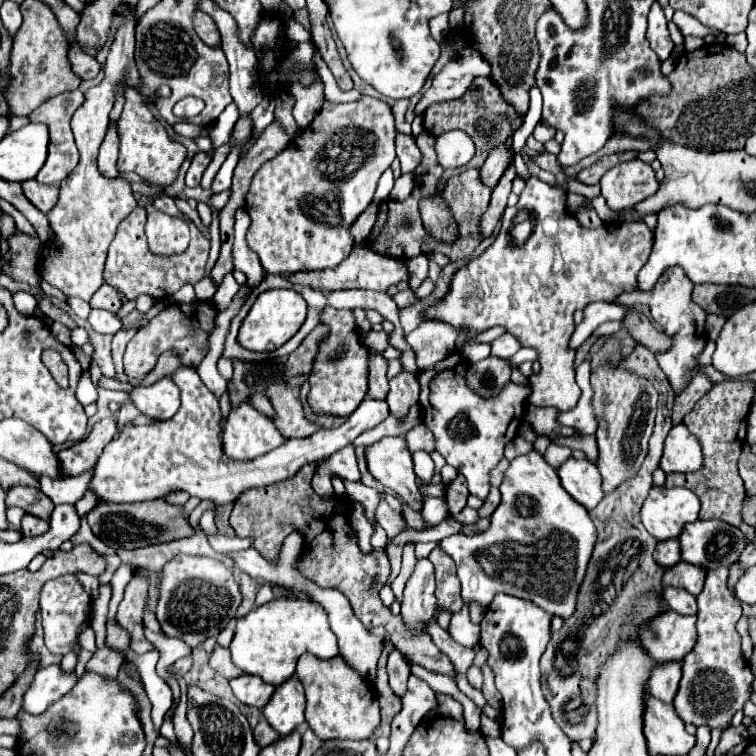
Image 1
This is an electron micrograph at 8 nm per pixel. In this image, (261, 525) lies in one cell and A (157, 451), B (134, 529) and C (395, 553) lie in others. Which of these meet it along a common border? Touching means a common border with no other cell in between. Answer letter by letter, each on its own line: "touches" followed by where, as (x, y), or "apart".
A: touches (277, 481)
B: apart
C: touches (390, 564)

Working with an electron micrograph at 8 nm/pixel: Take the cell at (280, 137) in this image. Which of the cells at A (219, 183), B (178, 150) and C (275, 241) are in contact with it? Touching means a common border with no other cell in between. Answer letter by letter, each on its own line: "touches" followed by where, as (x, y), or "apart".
A: touches (232, 174)
B: apart
C: touches (260, 167)

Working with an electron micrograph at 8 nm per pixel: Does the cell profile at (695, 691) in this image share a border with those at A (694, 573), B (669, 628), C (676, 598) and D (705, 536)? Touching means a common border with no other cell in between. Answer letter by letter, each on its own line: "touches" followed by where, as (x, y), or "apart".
A: touches (704, 583)
B: touches (696, 638)
C: touches (696, 605)
D: touches (717, 568)

